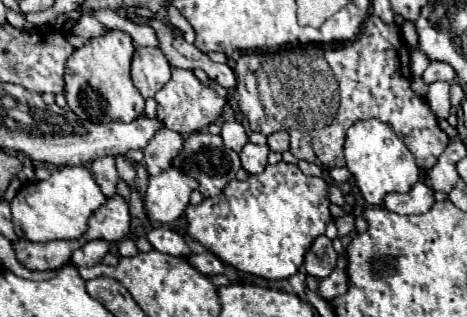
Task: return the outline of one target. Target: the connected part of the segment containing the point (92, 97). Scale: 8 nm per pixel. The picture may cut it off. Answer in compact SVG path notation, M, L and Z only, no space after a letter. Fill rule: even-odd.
M110 30L100 38L92 38L84 48L78 48L66 64L64 96L76 116L84 116L84 106L92 106L98 116L112 116L112 120L132 122L144 114L144 98L136 92L130 78L130 62L134 42L126 32ZM102 112L102 114L100 114Z

